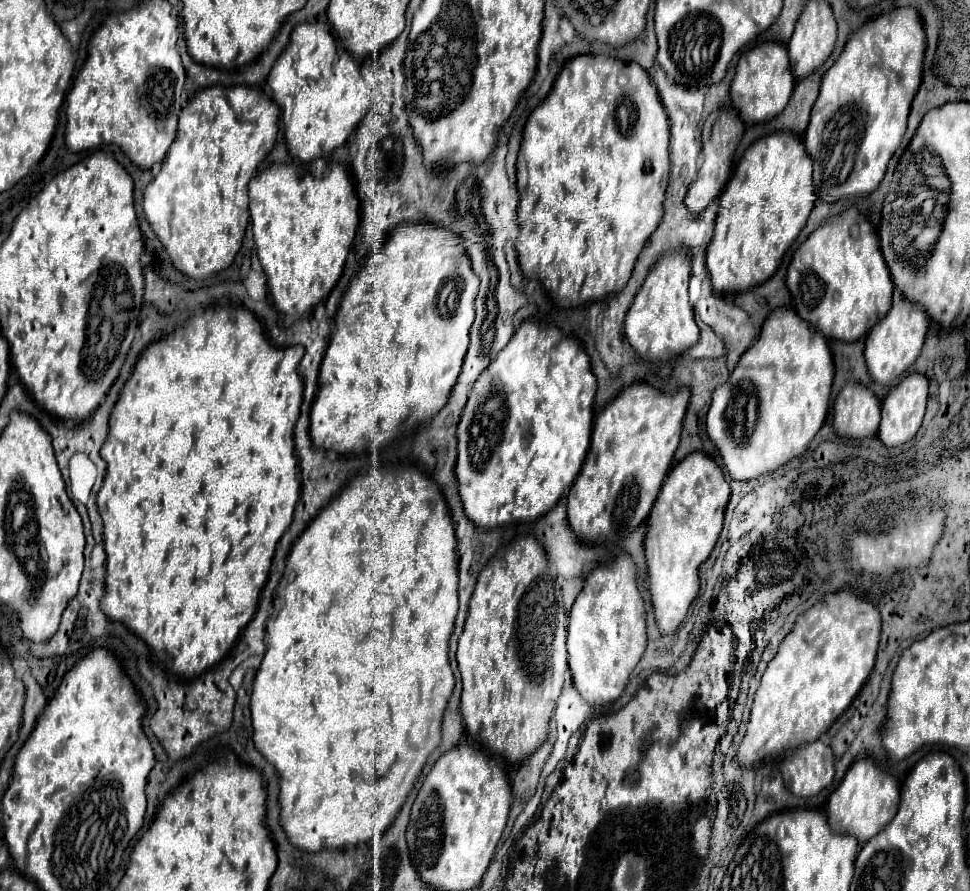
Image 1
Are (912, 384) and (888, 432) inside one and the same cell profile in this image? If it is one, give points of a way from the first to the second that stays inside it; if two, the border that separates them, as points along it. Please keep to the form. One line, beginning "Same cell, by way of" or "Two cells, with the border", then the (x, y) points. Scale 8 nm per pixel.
Same cell, by way of (895, 430)

